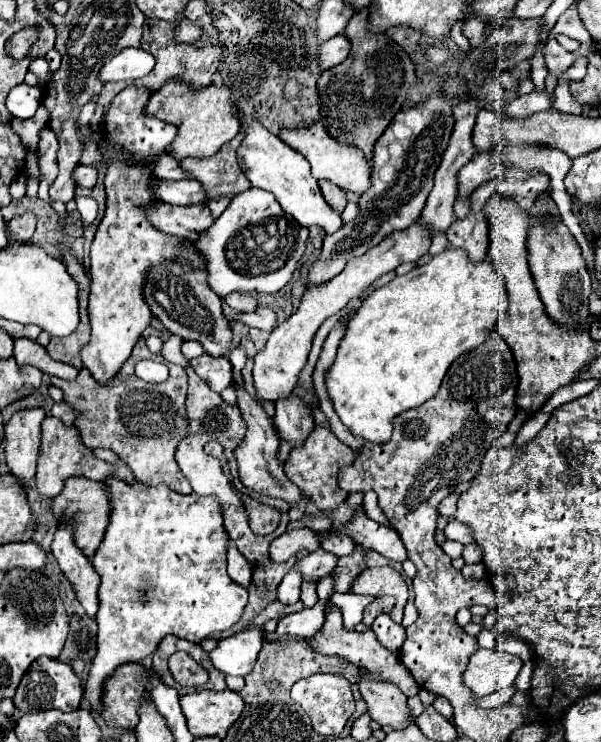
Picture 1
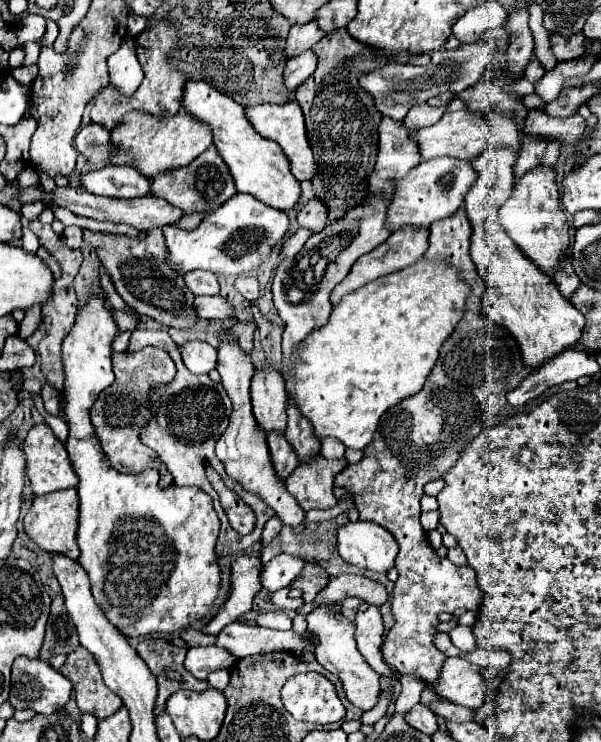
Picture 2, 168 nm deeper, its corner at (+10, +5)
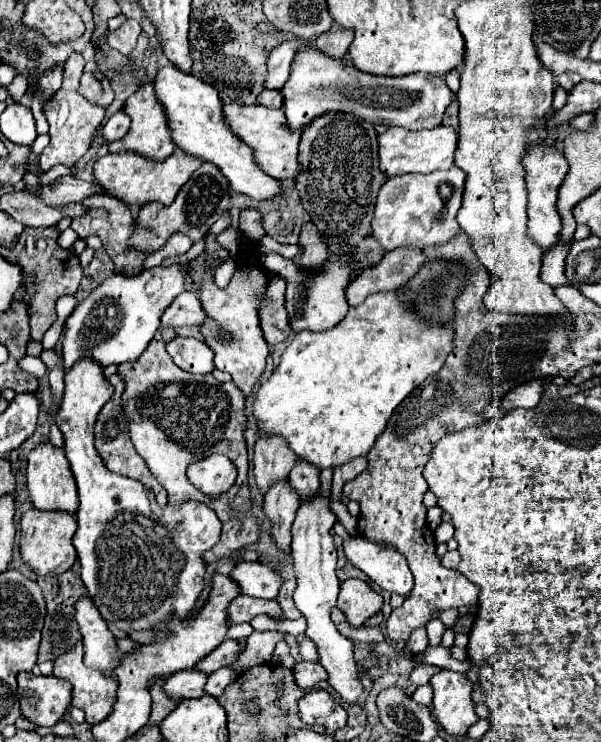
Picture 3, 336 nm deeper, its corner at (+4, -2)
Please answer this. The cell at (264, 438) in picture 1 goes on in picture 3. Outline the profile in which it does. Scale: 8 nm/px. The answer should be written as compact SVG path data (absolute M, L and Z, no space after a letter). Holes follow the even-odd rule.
M209 234L205 244L207 244L205 262L203 262L205 274L201 276L201 282L199 282L199 300L207 314L207 320L205 320L205 324L201 324L201 334L205 338L205 344L215 354L215 368L229 372L233 376L233 382L243 390L245 396L249 396L257 378L261 376L261 372L265 368L265 360L269 354L269 346L267 346L265 336L259 326L259 308L267 296L269 278L267 278L265 270L261 270L263 266L259 260L253 260L253 266L251 266L247 256L243 256L243 254L233 256L227 248L217 244L215 236ZM231 258L235 260L235 274L229 280L227 288L221 290L221 288L217 288L211 270L215 270L217 266L221 266L223 262L227 262Z

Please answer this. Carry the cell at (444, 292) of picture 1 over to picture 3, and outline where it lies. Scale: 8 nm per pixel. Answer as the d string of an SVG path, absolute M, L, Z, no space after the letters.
M383 292L383 294L375 294L369 296L363 304L359 304L357 308L349 308L347 316L333 328L329 330L321 330L321 332L297 332L293 334L287 350L281 356L279 366L275 368L275 372L259 386L255 400L253 400L253 416L257 420L257 436L281 436L285 438L285 442L289 444L289 448L295 452L297 458L317 466L319 470L325 468L337 468L341 464L347 464L349 460L357 458L357 456L367 456L369 450L373 448L377 436L387 428L387 422L393 414L393 410L403 402L403 398L417 388L427 376L435 374L441 370L445 358L449 356L453 348L453 328L443 326L443 328L435 328L431 324L427 324L421 316L415 316L415 312L411 312L411 308L403 308L403 304L399 304L399 296L395 296L395 292Z

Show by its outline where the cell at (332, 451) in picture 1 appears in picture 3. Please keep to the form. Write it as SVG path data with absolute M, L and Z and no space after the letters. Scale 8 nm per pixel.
M315 496L313 500L307 500L299 506L297 518L293 522L293 542L291 542L291 558L293 558L293 570L297 578L297 588L293 592L293 602L301 610L301 614L307 618L307 638L311 638L319 648L319 664L329 674L329 684L341 694L343 700L355 704L361 696L363 688L357 676L361 676L355 658L353 658L353 642L345 636L341 636L331 622L331 608L337 602L339 594L339 578L335 576L335 564L337 564L337 552L331 536L331 528L337 522L335 514L329 510L327 500L323 496Z

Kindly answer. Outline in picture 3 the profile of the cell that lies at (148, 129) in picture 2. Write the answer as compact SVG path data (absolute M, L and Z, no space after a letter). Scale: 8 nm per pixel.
M175 150L163 164L151 164L151 160L143 160L135 154L105 154L99 160L95 160L93 176L101 184L101 188L119 200L123 200L127 206L143 206L149 202L159 202L163 206L169 206L179 188L189 180L193 170L201 166L203 160L195 160L195 156L187 156L185 152Z

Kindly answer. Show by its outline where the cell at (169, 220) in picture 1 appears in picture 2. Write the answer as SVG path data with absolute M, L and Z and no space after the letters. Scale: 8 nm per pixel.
M29 187L25 191L19 191L19 199L21 203L27 203L27 201L43 201L43 203L55 203L59 207L67 207L69 211L73 211L75 215L81 215L81 217L91 217L91 219L97 219L97 221L113 221L113 223L129 223L137 229L155 229L155 227L161 227L161 225L175 225L183 215L185 211L183 209L177 209L173 205L169 205L165 199L159 199L159 197L141 197L141 199L111 199L111 197L97 197L93 193L89 193L87 189L71 189L71 187L57 187L57 191L51 195L51 193L41 193L37 191L35 187Z

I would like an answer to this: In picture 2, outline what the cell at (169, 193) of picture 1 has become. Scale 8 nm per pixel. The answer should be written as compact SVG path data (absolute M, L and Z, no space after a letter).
M107 165L81 177L85 189L105 197L147 197L153 181L129 165Z

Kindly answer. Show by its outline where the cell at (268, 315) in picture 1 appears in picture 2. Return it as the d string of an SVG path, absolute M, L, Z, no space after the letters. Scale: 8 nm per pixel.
M221 295L195 297L195 309L197 309L197 317L211 319L211 321L225 321L225 319L235 319L237 317L233 305Z

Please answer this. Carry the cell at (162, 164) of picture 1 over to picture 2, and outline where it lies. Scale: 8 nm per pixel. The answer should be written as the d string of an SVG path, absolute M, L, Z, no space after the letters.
M89 123L75 138L76 150L95 165L109 165L111 157L117 153L117 147L111 143L111 135L105 127Z

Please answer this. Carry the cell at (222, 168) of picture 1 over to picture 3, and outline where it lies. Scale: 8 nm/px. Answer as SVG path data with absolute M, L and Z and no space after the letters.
M203 162L191 174L191 178L181 186L181 190L171 206L167 206L167 208L163 208L161 204L141 206L141 210L135 218L133 236L129 238L129 248L143 252L143 254L153 254L153 252L161 250L167 244L167 238L171 238L177 232L189 236L193 242L199 242L207 234L211 224L227 208L229 208L229 182L227 182L227 178L219 172L219 168Z

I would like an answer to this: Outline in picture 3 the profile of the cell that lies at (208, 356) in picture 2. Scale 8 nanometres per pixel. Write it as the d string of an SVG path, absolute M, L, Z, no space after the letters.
M175 336L171 342L167 342L167 352L181 370L191 374L209 374L215 368L213 352L201 340Z

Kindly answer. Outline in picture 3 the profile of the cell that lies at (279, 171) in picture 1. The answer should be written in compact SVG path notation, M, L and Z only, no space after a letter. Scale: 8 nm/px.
M161 66L153 80L153 92L159 104L163 106L167 126L171 132L171 142L177 148L205 162L215 164L229 180L233 190L247 194L255 200L267 200L281 192L281 186L275 178L255 168L251 160L251 148L247 148L247 144L243 144L237 136L231 136L231 130L223 122L223 102L219 98L219 92L211 84L205 84L191 74L183 74L173 66Z

